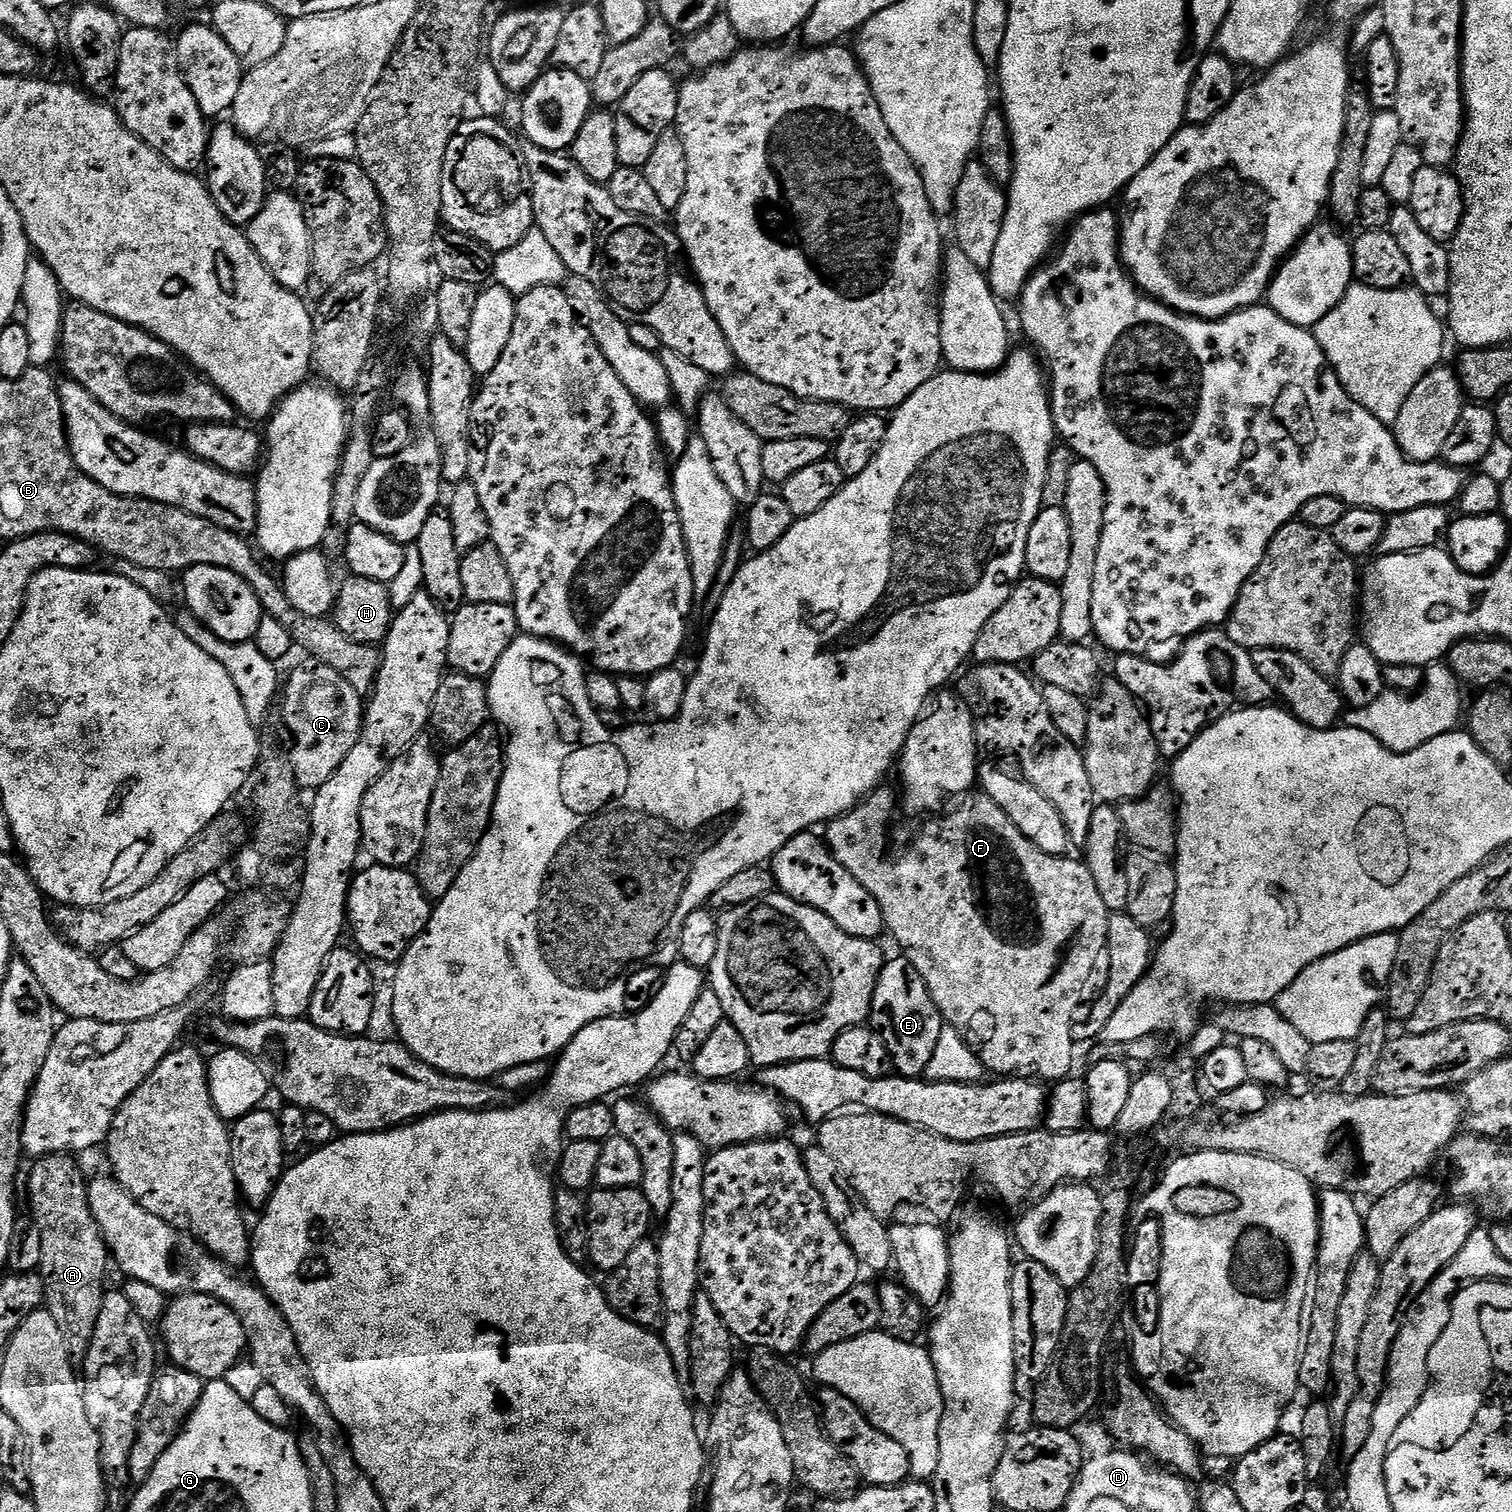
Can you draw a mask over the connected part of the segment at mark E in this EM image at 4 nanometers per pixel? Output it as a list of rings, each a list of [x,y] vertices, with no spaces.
[[[889,959],[881,968],[872,999],[870,1024],[883,1038],[884,1045],[888,1048],[891,1067],[899,1075],[909,1078],[924,1076],[930,1054],[934,1054],[934,1046],[938,1042],[942,1017],[932,1001],[926,982],[922,982],[918,970],[914,970],[909,960]]]

